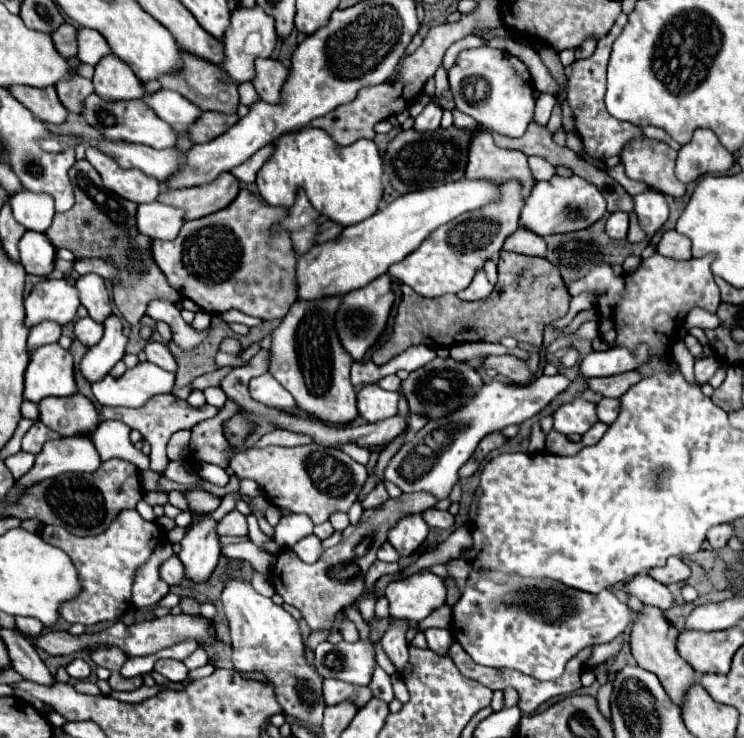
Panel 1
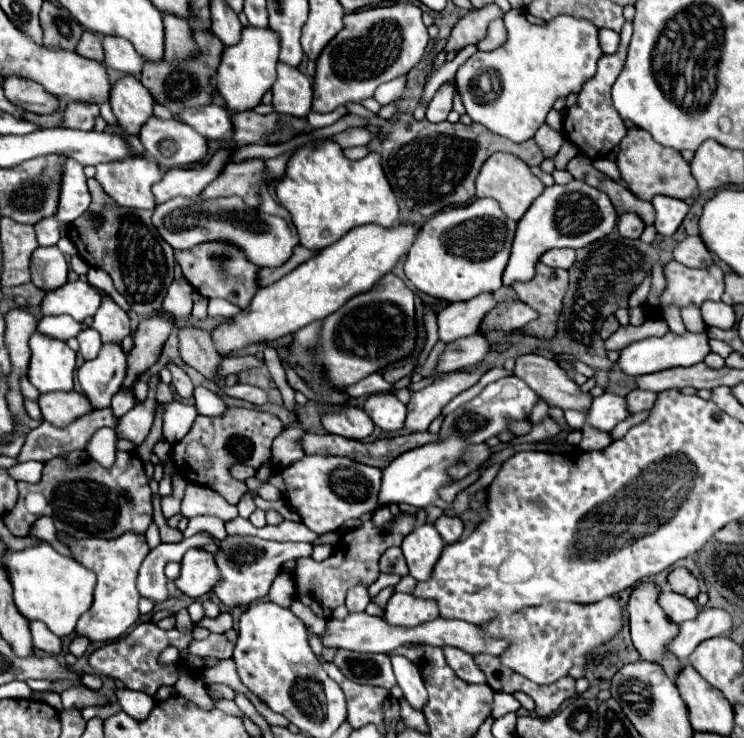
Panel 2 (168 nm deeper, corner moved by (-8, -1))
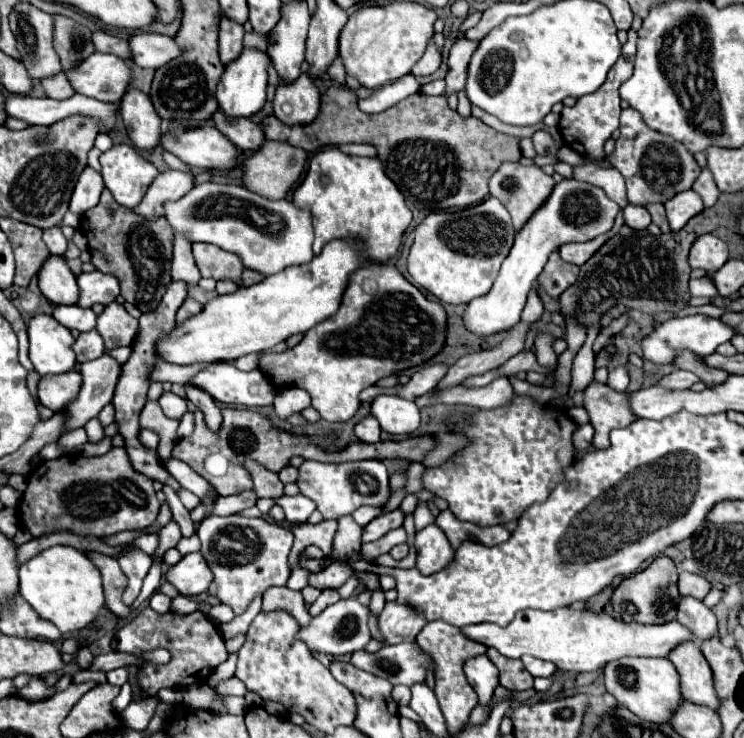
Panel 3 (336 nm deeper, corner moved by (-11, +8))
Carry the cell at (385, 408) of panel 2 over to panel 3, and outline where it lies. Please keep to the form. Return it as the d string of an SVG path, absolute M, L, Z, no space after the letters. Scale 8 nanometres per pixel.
M377 395L371 403L371 415L391 435L411 435L419 427L419 407L399 395Z

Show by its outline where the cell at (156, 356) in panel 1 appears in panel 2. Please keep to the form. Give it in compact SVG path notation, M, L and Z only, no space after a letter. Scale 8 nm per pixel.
M168 364L168 370L172 372L172 386L174 386L174 392L184 398L184 400L190 400L192 394L194 394L194 384L190 382L190 378L176 366L176 364Z

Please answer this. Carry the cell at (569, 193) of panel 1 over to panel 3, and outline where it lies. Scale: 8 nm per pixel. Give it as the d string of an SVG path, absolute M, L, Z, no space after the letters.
M563 179L557 183L547 197L547 201L531 215L531 219L517 231L515 243L501 265L499 277L493 283L491 291L473 299L463 315L465 327L477 335L491 335L503 329L511 329L519 323L521 311L525 307L527 295L543 271L549 255L557 251L565 243L589 241L597 235L603 235L613 229L615 215L619 213L619 205L611 201L601 187L595 187L577 179Z

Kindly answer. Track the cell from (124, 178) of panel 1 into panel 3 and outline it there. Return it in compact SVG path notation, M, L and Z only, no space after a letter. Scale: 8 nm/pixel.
M113 145L101 155L101 175L105 187L123 207L137 207L151 181L159 175L157 167L131 145Z

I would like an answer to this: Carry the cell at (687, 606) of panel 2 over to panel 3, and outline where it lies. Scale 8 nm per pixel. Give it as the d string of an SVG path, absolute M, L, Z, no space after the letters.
M681 597L677 607L677 621L689 627L699 641L705 641L717 635L717 619L703 601L693 597Z

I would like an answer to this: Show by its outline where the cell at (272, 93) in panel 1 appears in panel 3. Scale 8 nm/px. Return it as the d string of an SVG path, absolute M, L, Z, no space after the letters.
M301 73L299 79L281 81L273 99L275 115L287 125L311 123L319 111L319 89L307 73Z

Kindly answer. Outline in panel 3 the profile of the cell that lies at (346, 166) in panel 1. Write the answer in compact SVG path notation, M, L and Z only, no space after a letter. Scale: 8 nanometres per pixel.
M333 145L323 147L321 151L313 153L303 181L291 193L291 201L295 207L309 209L313 215L313 229L315 229L313 253L315 255L321 251L321 247L325 243L329 243L333 239L365 237L365 247L369 251L369 259L387 261L397 253L397 247L401 245L401 235L411 223L411 209L405 205L405 199L397 191L395 183L385 175L379 157L351 157L351 155L341 153Z

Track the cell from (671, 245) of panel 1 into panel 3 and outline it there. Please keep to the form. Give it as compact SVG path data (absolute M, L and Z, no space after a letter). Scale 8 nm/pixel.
M699 235L689 251L689 265L701 267L707 273L719 271L727 261L727 245L715 235Z

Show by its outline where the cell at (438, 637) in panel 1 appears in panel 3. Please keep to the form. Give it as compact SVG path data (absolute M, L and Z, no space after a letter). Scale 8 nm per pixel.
M477 655L477 657L469 657L465 661L463 671L467 675L467 681L477 691L479 703L487 705L491 701L491 695L493 695L495 687L499 685L497 667L491 663L491 659L487 655Z

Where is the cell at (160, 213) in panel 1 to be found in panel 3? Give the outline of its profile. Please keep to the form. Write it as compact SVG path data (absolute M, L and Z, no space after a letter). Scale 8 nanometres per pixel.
M195 185L181 199L165 203L165 219L175 233L181 233L191 243L215 243L239 255L247 269L263 275L273 275L289 265L303 265L313 259L311 213L307 209L297 209L289 199L269 201L239 185Z

